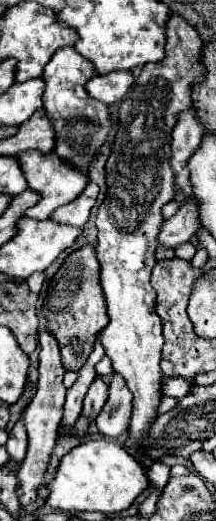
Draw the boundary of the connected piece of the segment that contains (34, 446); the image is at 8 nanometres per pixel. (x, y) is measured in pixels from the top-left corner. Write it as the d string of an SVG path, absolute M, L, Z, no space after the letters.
M46 326L40 328L38 340L40 340L38 390L36 390L36 396L28 404L28 408L24 412L24 418L22 418L22 422L26 426L26 434L28 434L28 454L26 454L26 460L24 460L24 464L20 466L20 472L18 472L18 476L20 476L20 486L18 486L20 504L30 504L30 500L34 500L34 490L38 488L38 480L42 480L42 476L46 472L46 464L50 462L50 448L54 446L54 440L56 440L56 434L58 434L64 396L66 396L66 388L62 384L64 368L62 368L62 362L60 362L58 340L50 334L50 330Z

